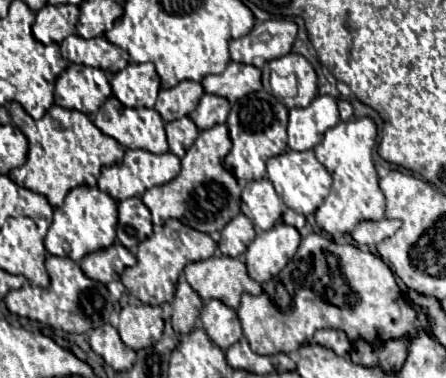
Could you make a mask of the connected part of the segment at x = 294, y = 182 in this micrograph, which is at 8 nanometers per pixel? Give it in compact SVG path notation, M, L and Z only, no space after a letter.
M311 150L307 152L283 152L271 160L267 160L267 178L273 182L277 194L283 198L283 202L303 214L303 216L309 216L313 214L321 202L327 198L329 190L331 190L331 176L329 172L325 170L325 166L315 158L315 154Z

